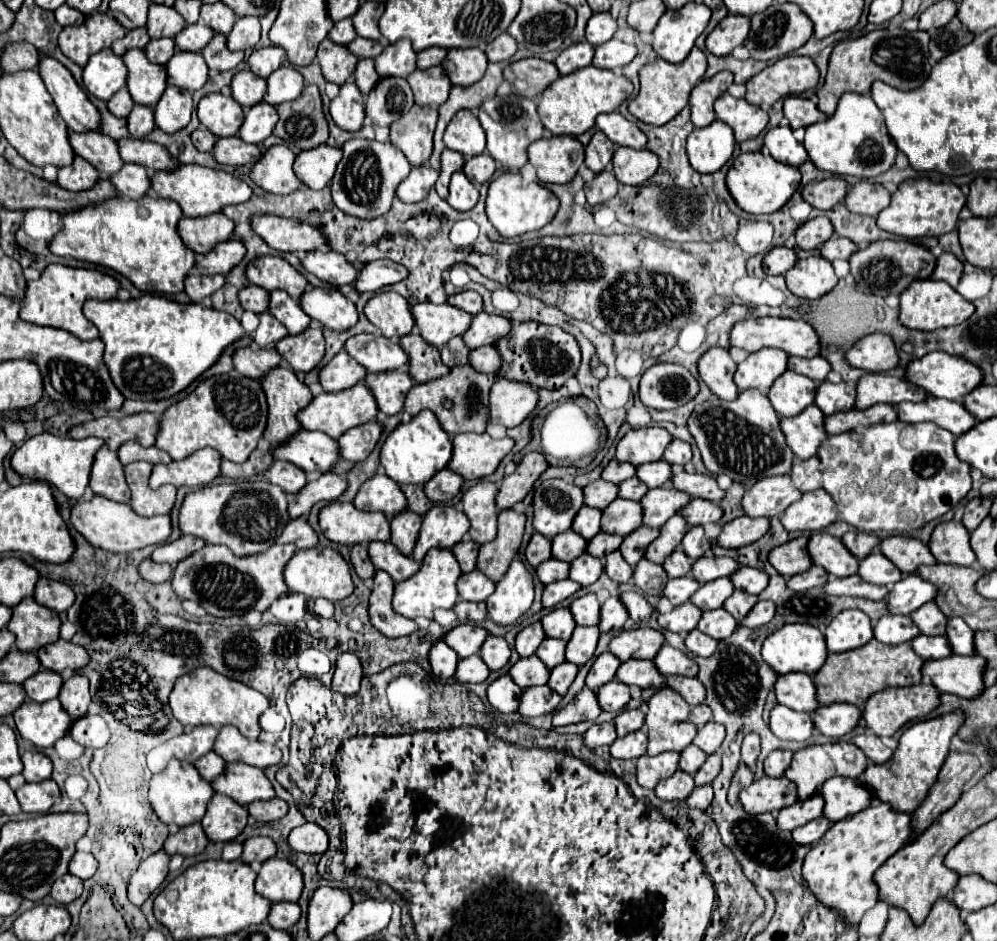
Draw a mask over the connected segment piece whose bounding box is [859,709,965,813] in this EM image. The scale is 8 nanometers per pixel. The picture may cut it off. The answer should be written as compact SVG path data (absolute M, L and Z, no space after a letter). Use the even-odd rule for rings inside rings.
M957 709L957 713L945 713L935 719L913 723L901 735L891 761L883 765L873 765L873 767L869 765L867 771L859 777L859 781L871 785L875 795L881 801L891 803L893 809L899 809L903 813L915 811L921 805L921 801L927 797L931 785L937 781L941 765L945 763L945 757L949 753L951 739L955 737L957 729L961 729L963 721L965 721L965 715L961 713L961 709Z

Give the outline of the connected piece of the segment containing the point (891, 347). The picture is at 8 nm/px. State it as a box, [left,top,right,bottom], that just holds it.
[845,333,899,373]

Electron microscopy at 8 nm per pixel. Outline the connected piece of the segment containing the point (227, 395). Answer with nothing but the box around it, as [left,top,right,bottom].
[155,371,267,463]

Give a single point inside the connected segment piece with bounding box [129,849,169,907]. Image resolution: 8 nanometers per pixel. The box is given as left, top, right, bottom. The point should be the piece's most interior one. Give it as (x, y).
(152, 872)

